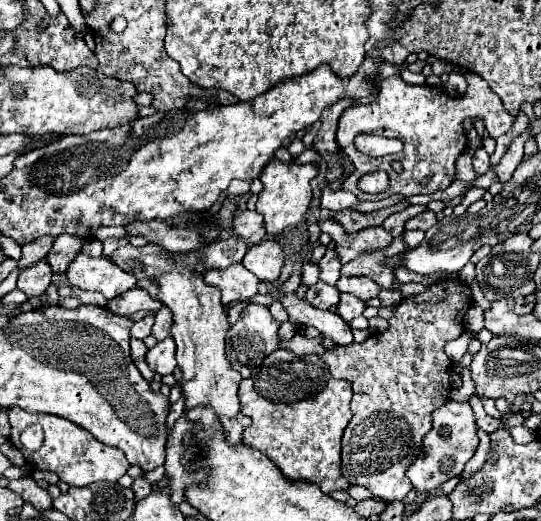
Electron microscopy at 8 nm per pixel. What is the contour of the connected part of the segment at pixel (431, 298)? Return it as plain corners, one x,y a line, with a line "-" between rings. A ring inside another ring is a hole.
442,280
422,294
404,298
388,318
390,328
372,334
362,344
324,350
320,340
308,340
302,334
280,344
280,348
290,348
294,354
316,352
324,356
332,376
352,384
354,416
342,438
342,474
350,484
366,486
378,498
390,502
402,500
412,490
406,468
422,450
422,438
432,426
432,412
448,400
452,388
452,360
444,354
444,346
462,334
462,318
470,304
468,284

